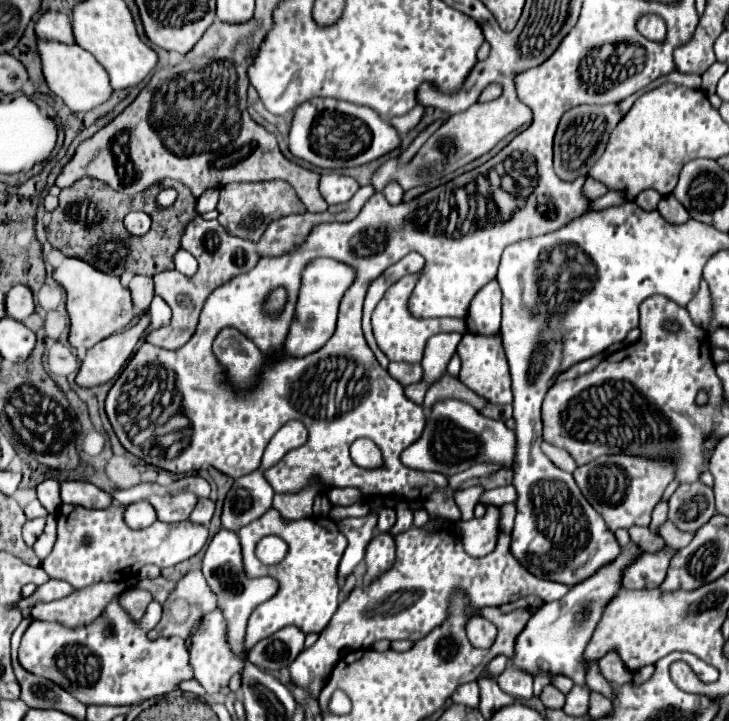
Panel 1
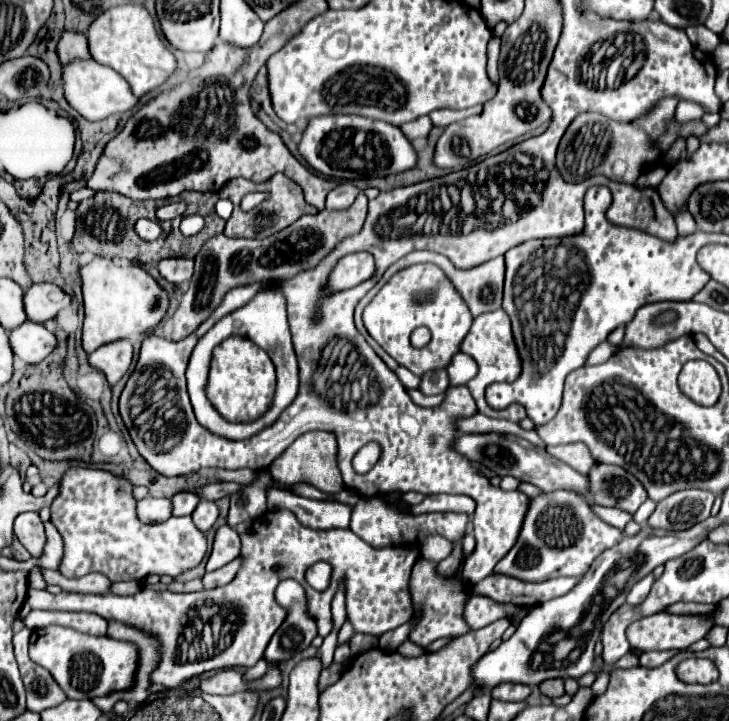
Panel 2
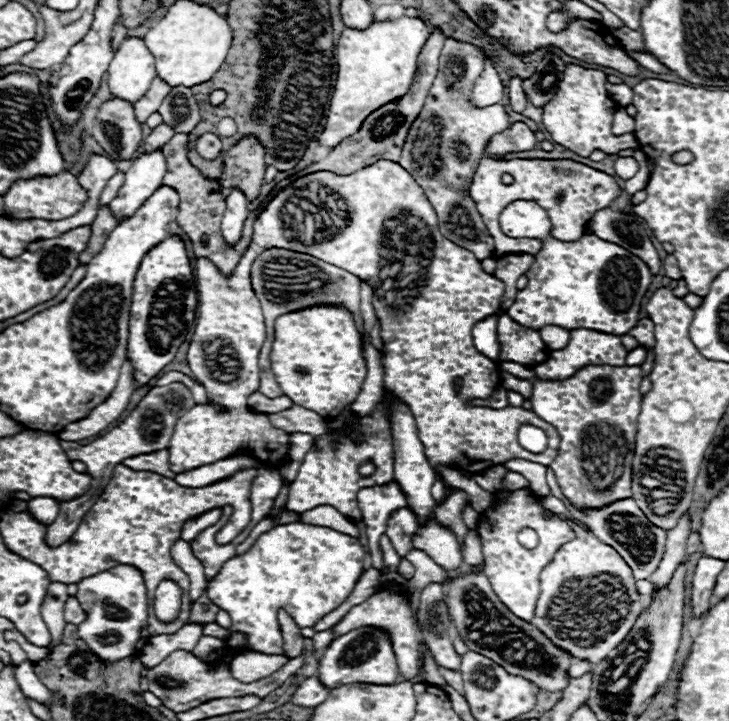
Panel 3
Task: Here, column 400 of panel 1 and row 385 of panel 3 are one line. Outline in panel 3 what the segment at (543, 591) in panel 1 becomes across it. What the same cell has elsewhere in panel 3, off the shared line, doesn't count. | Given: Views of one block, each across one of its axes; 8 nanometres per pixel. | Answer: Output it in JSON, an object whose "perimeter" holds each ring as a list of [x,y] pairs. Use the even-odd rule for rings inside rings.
{"perimeter":[[[584,366],[564,382],[532,380],[532,410],[554,424],[560,434],[560,452],[550,468],[556,474],[562,494],[576,506],[602,508],[616,500],[632,498],[632,458],[636,438],[636,418],[640,414],[640,366]]]}

